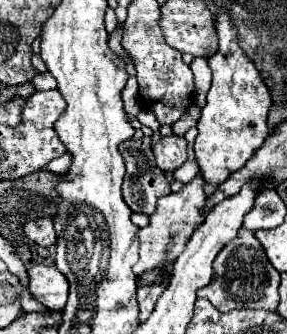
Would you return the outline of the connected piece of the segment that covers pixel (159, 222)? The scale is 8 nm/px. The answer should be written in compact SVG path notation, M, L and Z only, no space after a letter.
M197 176L193 182L185 184L177 194L169 194L159 200L155 214L149 218L149 226L139 230L141 250L139 250L139 262L133 266L133 274L137 278L145 272L157 270L159 266L163 266L167 262L173 264L177 260L177 256L183 252L191 234L203 224L203 206L207 202L207 194L203 190L203 184L205 182Z

